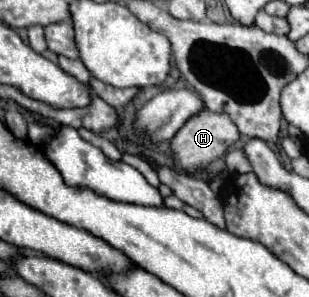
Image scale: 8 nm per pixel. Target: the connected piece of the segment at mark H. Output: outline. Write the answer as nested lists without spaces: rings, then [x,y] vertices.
[[[204,107],[204,111],[200,111],[200,115],[194,115],[192,119],[188,119],[188,123],[184,123],[184,127],[174,135],[172,155],[174,155],[174,161],[182,169],[202,171],[204,167],[208,167],[208,163],[212,163],[214,159],[224,155],[228,151],[228,147],[232,147],[238,139],[240,139],[240,131],[236,131],[236,123],[232,123],[232,119],[228,119],[228,115],[214,113]]]

